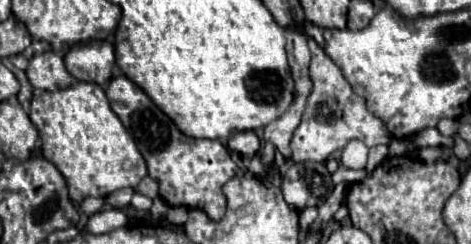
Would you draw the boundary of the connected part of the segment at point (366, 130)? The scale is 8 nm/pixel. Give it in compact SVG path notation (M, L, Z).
M308 39L310 51L312 51L312 61L310 61L310 79L314 83L314 89L308 97L308 111L302 117L302 123L296 127L290 149L292 149L292 161L318 161L325 162L334 151L342 149L348 141L358 139L364 141L368 147L374 145L388 145L390 143L390 133L384 127L384 123L374 117L368 109L366 103L360 95L352 91L352 103L350 103L350 85L344 79L340 67L324 53L324 49L314 41Z

